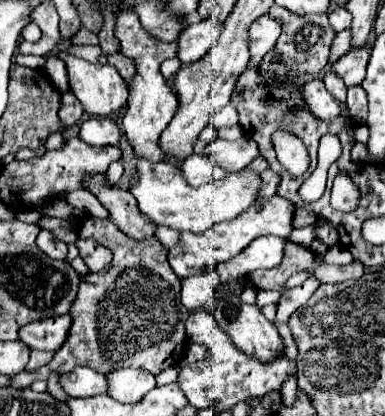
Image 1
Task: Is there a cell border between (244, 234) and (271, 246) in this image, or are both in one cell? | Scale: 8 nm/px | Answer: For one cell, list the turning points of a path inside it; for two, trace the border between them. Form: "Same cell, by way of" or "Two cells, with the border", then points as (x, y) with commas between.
Two cells, with the border (215, 272), (219, 264), (234, 260), (234, 257), (237, 257), (258, 237), (276, 236), (288, 239)

